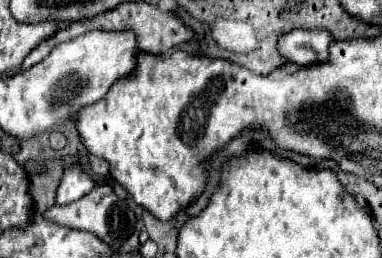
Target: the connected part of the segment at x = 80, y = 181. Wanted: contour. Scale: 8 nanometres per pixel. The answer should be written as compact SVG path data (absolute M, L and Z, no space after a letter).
M75 166L75 168L71 168L63 174L63 180L57 188L55 204L65 206L65 204L71 204L71 202L77 202L81 196L89 194L93 190L93 186L95 186L95 180L85 170Z

